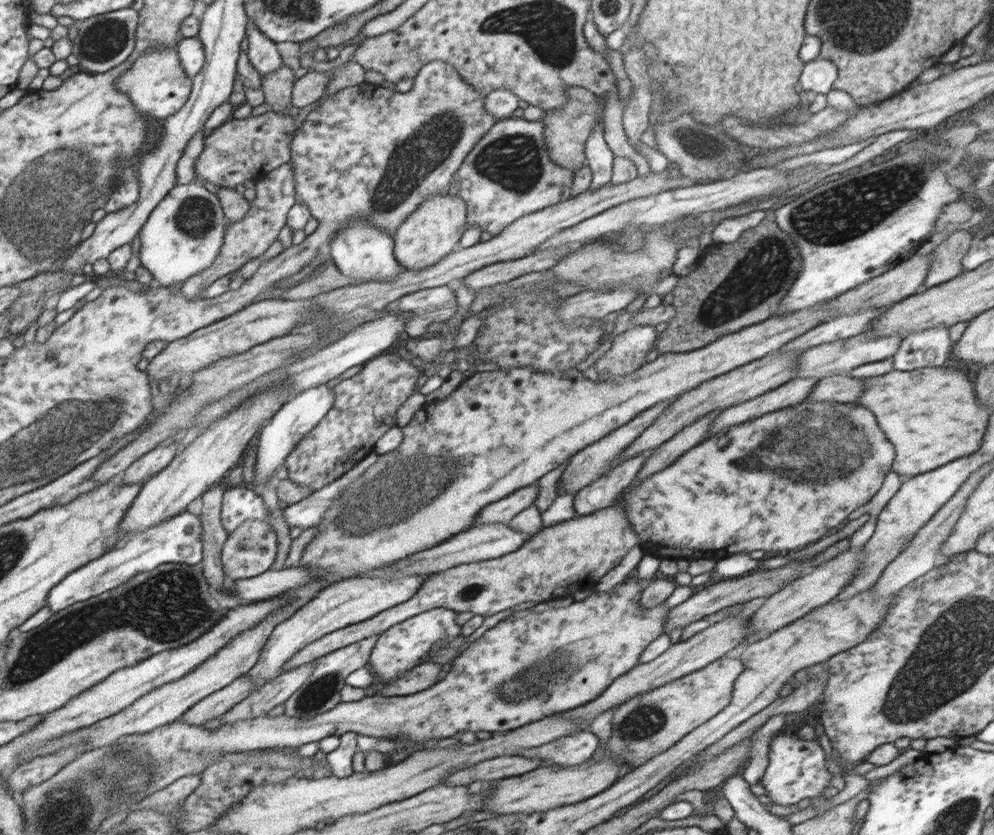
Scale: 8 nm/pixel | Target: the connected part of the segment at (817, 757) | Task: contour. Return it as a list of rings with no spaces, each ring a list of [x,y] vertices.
[[[784,731],[776,734],[771,740],[768,758],[769,763],[761,784],[774,804],[794,806],[800,800],[810,798],[812,801],[810,807],[827,806],[827,799],[822,798],[822,795],[832,780],[832,774],[828,770],[826,754],[819,746],[818,740],[802,740],[793,731]]]

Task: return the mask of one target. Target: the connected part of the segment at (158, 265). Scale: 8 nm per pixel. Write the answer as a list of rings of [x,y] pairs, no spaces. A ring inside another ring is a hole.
[[[191,181],[175,187],[161,200],[139,230],[141,266],[150,271],[161,286],[186,283],[206,271],[218,259],[226,235],[226,216],[217,195]]]

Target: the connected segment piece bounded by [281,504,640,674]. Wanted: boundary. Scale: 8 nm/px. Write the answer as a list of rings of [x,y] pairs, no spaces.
[[[614,504],[588,516],[574,517],[550,527],[543,527],[536,536],[507,556],[460,564],[442,574],[430,575],[412,598],[379,612],[368,620],[329,632],[311,642],[286,662],[281,674],[307,665],[335,650],[380,634],[395,624],[400,624],[432,608],[444,607],[457,613],[473,612],[487,617],[524,602],[545,602],[570,595],[576,590],[593,589],[604,574],[616,568],[622,562],[622,558],[640,544],[640,538],[636,536],[633,527],[625,510],[620,505]]]

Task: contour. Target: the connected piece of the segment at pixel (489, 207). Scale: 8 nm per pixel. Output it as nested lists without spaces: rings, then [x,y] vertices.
[[[508,117],[493,124],[476,146],[466,155],[451,180],[449,193],[459,196],[467,207],[467,226],[479,226],[481,232],[500,234],[515,220],[536,213],[571,198],[574,172],[551,161],[545,143],[545,124],[521,117]]]

